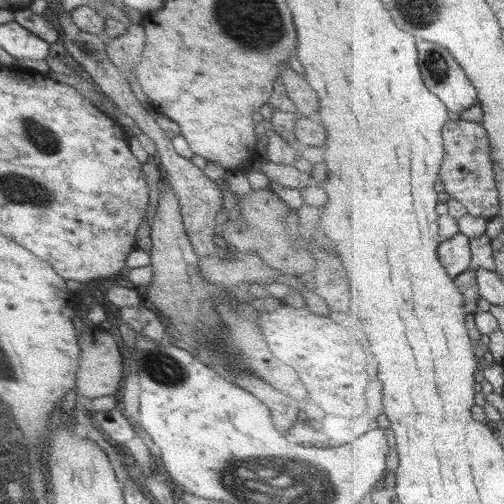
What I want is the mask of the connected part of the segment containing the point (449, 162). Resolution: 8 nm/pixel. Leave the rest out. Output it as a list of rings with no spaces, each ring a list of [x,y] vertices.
[[[454,116],[445,124],[445,160],[440,178],[446,193],[461,203],[475,217],[491,220],[500,214],[500,188],[491,157],[491,139],[481,122],[467,122]]]

